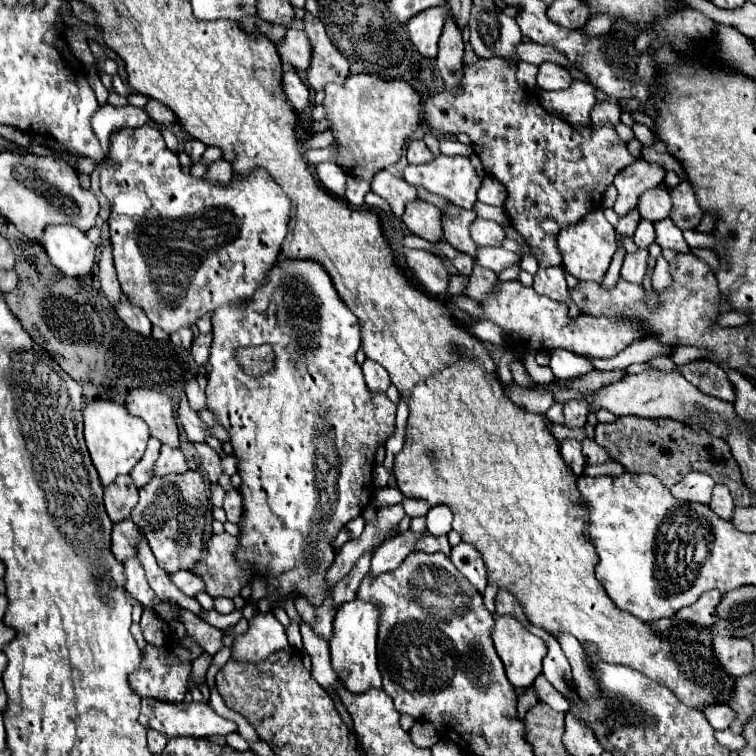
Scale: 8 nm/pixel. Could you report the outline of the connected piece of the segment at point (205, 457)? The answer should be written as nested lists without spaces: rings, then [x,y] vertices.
[[[197,443],[195,449],[197,449],[197,455],[201,457],[201,469],[203,469],[203,473],[207,475],[207,479],[211,483],[217,485],[219,483],[219,477],[223,475],[221,455],[215,449],[211,449],[207,443]]]

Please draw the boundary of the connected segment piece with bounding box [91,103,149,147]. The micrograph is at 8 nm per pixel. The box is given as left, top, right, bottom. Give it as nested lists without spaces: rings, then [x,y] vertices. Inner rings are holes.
[[[107,103],[105,107],[99,107],[99,111],[97,111],[97,115],[93,115],[91,123],[93,123],[93,131],[101,139],[101,145],[107,147],[107,139],[113,131],[125,129],[125,127],[141,127],[147,121],[149,121],[149,115],[141,107],[133,107],[133,105],[113,107]]]

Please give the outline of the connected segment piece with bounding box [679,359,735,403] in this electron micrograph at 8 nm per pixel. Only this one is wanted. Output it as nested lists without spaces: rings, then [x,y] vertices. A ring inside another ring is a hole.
[[[693,361],[693,363],[687,363],[681,369],[681,375],[693,383],[699,391],[711,395],[711,397],[717,397],[717,399],[723,399],[723,401],[729,401],[729,403],[735,403],[735,391],[733,391],[733,383],[729,381],[727,373],[717,367],[715,363],[711,361]]]

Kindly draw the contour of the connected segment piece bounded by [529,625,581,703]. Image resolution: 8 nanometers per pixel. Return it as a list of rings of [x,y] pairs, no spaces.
[[[529,625],[529,629],[531,629],[535,635],[539,635],[539,637],[547,643],[547,647],[549,647],[549,653],[547,653],[545,659],[543,659],[543,677],[545,677],[563,697],[571,699],[573,703],[579,703],[581,699],[579,699],[579,695],[577,695],[575,689],[573,689],[571,665],[569,665],[569,661],[567,661],[567,657],[565,657],[565,653],[563,653],[559,641],[553,639],[547,631],[541,631],[541,629],[535,627],[535,625]]]

